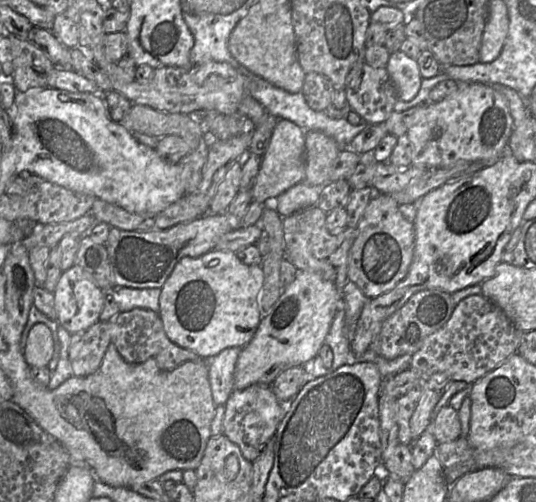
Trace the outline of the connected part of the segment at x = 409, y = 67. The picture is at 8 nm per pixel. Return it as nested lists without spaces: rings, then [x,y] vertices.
[[[398,50],[390,54],[386,69],[395,85],[398,99],[404,102],[413,100],[422,81],[416,60]]]

